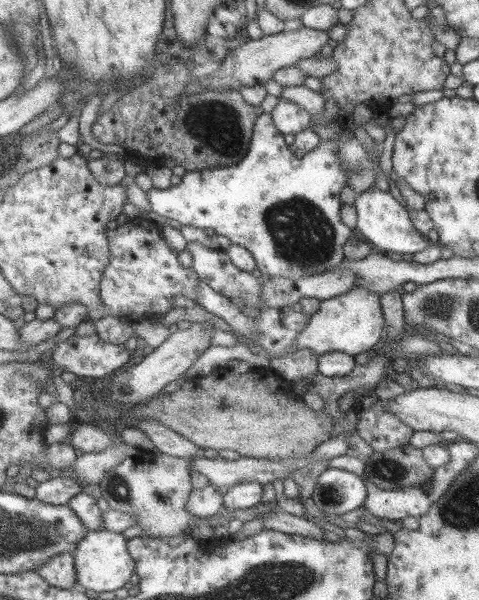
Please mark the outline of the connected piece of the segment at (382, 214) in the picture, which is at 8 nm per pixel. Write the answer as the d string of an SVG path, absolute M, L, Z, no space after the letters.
M375 187L358 193L354 199L354 209L356 210L356 230L368 240L368 243L378 252L390 252L402 254L415 254L424 248L438 248L442 258L450 258L452 251L448 247L442 247L440 243L431 244L429 240L423 240L417 230L412 227L407 209L400 206L400 202L393 198L388 191L380 191Z

